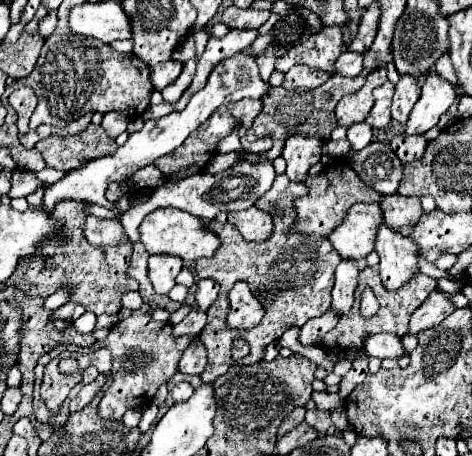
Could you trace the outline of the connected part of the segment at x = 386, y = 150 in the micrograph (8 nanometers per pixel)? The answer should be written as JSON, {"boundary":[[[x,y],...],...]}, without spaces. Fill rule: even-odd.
{"boundary":[[[372,141],[362,151],[350,153],[352,167],[360,179],[382,195],[394,195],[402,183],[402,163],[388,141]]]}

